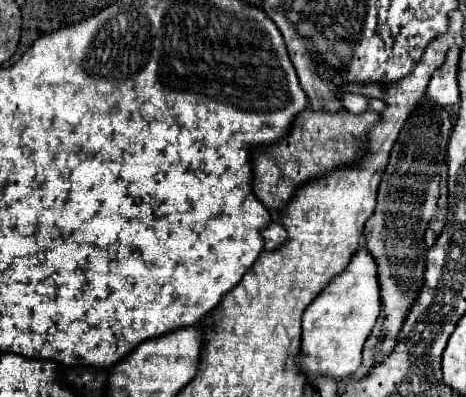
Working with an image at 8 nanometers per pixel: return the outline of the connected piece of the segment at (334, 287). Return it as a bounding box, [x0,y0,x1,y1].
[295,245,381,381]

